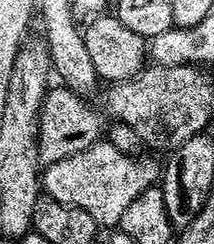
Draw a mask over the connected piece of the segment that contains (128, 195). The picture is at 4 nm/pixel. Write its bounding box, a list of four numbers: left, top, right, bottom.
[41,140,160,228]

